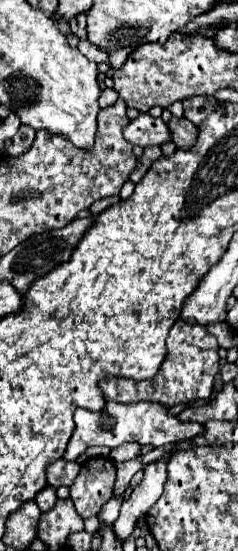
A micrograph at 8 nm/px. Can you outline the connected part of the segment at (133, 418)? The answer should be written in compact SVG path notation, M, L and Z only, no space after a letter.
M106 403L106 407L98 413L86 411L86 409L76 409L74 413L76 421L76 431L66 447L64 461L76 461L88 447L94 445L106 445L106 447L118 447L126 441L136 441L140 445L166 445L166 443L180 443L186 439L196 437L198 433L204 431L204 425L200 423L182 423L176 417L168 415L168 409L160 403L132 403L132 405L122 405L122 403Z

